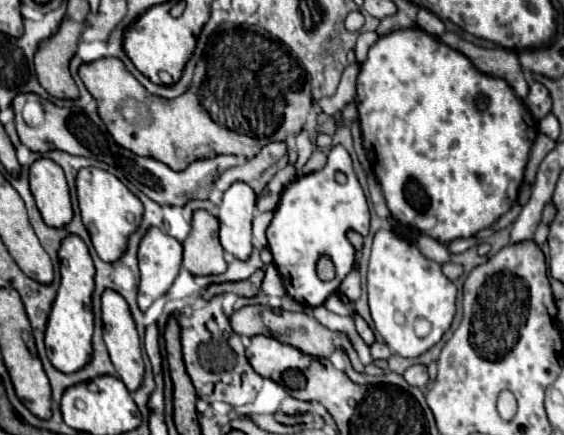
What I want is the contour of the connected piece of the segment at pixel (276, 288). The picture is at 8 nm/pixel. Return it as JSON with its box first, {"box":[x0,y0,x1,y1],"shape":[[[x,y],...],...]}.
{"box":[261,263,285,297],"shape":[[[271,263],[267,265],[265,269],[265,279],[261,283],[261,293],[263,295],[277,295],[277,297],[283,297],[285,295],[285,289],[283,289],[283,283],[281,283],[281,277],[279,277],[279,271],[277,267]]]}

